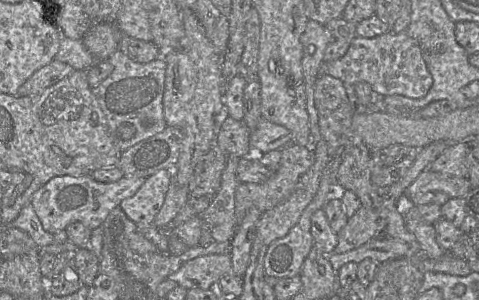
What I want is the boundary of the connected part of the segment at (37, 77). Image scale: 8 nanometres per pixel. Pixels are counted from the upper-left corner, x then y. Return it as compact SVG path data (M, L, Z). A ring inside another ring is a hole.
M53 60L49 64L37 70L24 84L22 84L17 96L37 95L48 87L68 77L75 69L67 63Z

